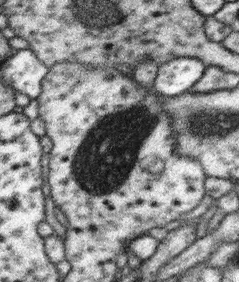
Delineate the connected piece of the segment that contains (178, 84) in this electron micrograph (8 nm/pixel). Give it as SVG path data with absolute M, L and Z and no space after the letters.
M173 58L159 64L152 90L167 98L186 93L202 78L203 70L206 68L197 58Z

